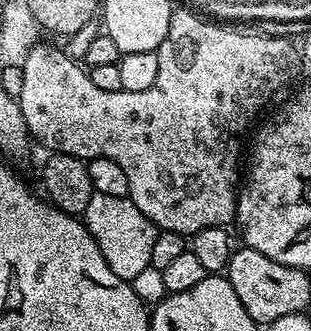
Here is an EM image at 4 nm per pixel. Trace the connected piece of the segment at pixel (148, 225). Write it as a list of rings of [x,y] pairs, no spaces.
[[[95,192],[93,198],[89,198],[89,206],[83,212],[81,219],[86,224],[89,234],[93,234],[101,254],[105,254],[109,270],[113,270],[117,278],[135,282],[143,271],[151,268],[151,255],[157,229],[153,222],[149,222],[149,218],[145,218],[145,214],[141,214],[141,210],[137,210],[137,206],[130,198]]]

